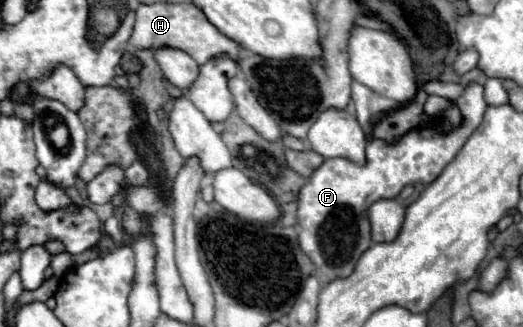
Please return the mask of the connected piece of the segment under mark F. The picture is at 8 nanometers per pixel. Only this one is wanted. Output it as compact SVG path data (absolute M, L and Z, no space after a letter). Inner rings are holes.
M470 83L458 99L462 111L462 125L452 133L440 133L436 125L418 127L406 133L400 141L388 145L372 139L366 147L366 165L358 167L348 159L326 159L298 195L298 225L302 251L312 259L316 273L328 281L334 277L350 277L358 257L372 245L368 209L374 201L394 199L406 185L432 183L442 169L456 157L472 131L482 123L486 111L484 87Z

